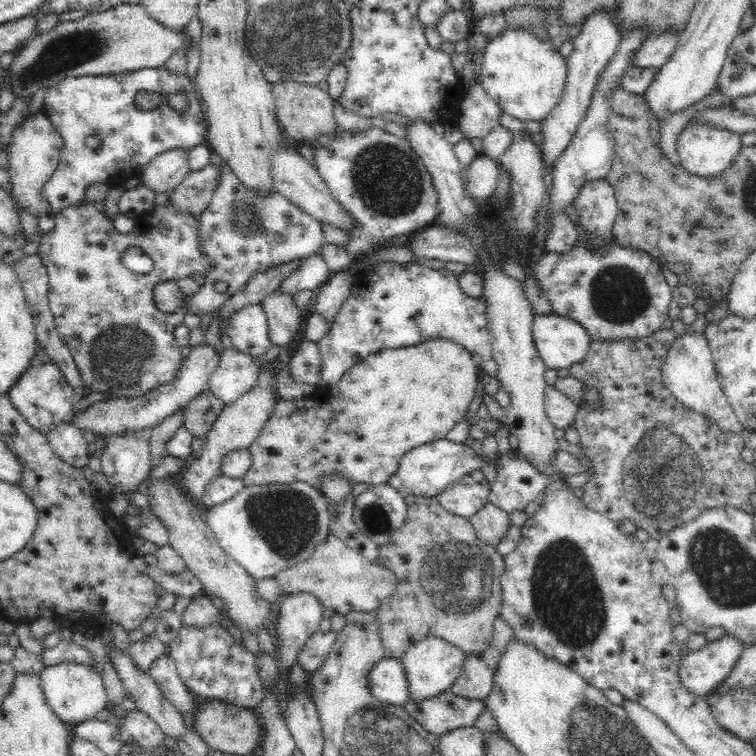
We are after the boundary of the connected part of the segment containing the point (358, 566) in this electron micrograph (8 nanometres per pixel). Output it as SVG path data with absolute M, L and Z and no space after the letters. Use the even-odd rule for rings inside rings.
M330 532L306 560L295 565L274 576L274 581L279 582L279 590L284 596L307 592L315 596L324 609L331 608L343 615L348 612L374 612L384 600L394 594L398 580L390 570L379 563L366 560Z

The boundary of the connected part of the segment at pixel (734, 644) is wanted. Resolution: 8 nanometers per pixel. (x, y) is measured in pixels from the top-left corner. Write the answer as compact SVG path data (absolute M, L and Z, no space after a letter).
M726 633L719 640L707 641L700 650L684 654L679 662L681 686L689 690L694 696L699 696L710 704L713 697L712 694L728 678L730 670L737 663L744 648L746 648L746 644Z

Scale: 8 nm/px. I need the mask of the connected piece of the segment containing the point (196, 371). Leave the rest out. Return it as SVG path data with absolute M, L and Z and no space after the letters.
M207 343L191 347L190 355L183 358L176 377L170 382L146 391L146 394L135 397L110 397L94 402L83 412L76 413L71 418L72 425L78 427L82 433L93 432L97 437L112 437L126 432L145 432L154 429L164 422L166 417L172 416L184 405L187 406L193 398L208 388L212 372L216 370L220 355Z

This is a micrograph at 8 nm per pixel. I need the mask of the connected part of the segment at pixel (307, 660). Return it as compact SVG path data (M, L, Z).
M318 630L304 642L298 652L297 663L301 664L309 673L317 671L328 658L330 650L337 639L333 630L324 632Z

